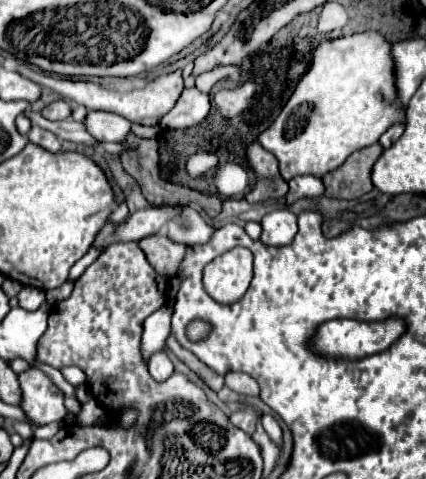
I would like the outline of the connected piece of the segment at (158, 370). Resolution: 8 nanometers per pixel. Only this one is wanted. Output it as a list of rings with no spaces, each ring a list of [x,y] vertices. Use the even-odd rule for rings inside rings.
[[[160,350],[156,352],[156,355],[152,355],[152,359],[148,363],[148,371],[154,377],[154,381],[166,381],[172,375],[174,367],[166,353]]]

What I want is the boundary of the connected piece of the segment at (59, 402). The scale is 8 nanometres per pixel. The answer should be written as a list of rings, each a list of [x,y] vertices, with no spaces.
[[[30,367],[18,375],[22,387],[22,409],[36,425],[62,421],[66,415],[64,393],[40,369]]]

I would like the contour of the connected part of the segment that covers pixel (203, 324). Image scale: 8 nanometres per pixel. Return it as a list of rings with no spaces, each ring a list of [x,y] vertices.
[[[192,321],[190,323],[190,341],[202,341],[208,337],[212,325],[208,321]]]

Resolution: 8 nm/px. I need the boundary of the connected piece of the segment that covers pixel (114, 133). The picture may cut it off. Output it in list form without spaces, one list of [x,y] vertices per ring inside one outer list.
[[[90,111],[86,117],[86,129],[98,139],[98,141],[124,141],[130,131],[132,123],[124,117],[118,117],[116,113],[102,113],[102,111]]]

